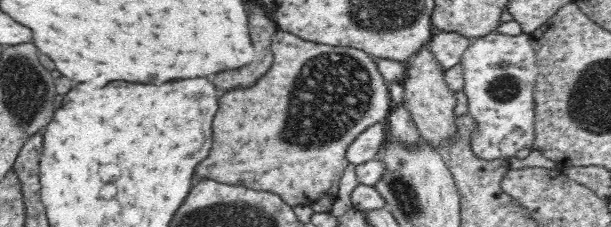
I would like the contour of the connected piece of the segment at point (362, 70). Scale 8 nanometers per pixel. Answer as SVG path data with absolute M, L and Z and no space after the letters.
M280 29L273 35L271 49L273 51L273 64L270 66L270 69L264 73L264 77L262 77L260 81L256 81L256 83L254 83L252 87L248 87L248 89L232 89L232 91L226 91L226 93L220 97L220 109L218 109L218 113L216 113L216 117L214 117L214 123L212 123L214 143L212 143L210 155L196 167L196 177L198 177L198 179L216 179L218 183L228 183L228 185L240 183L240 185L244 185L244 187L252 187L252 189L258 189L258 191L272 191L272 193L280 195L280 198L292 207L295 205L308 206L312 201L316 201L322 193L326 193L326 191L331 191L333 195L338 193L340 178L343 175L344 169L349 164L349 161L346 160L348 146L350 146L350 143L352 143L366 127L370 128L372 125L386 121L392 109L393 102L388 90L388 82L379 72L370 54L362 50L353 47L334 47L309 42L297 35Z

